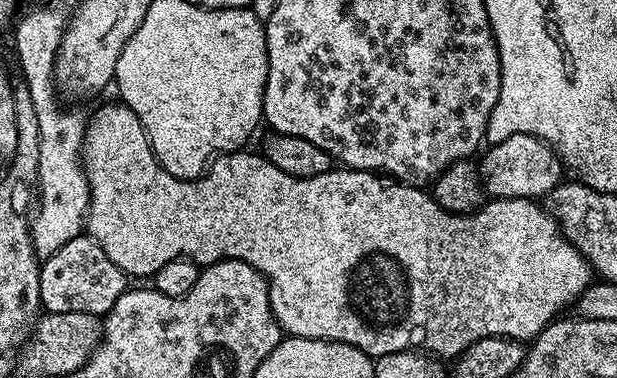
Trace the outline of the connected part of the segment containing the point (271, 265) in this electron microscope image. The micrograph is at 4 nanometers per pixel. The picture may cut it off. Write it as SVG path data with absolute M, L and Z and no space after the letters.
M119 101L104 103L95 114L91 114L84 134L84 172L88 174L90 189L87 234L96 239L98 245L102 245L106 257L110 257L110 261L114 261L114 265L118 265L125 276L155 276L156 271L166 265L166 261L175 259L190 259L201 265L217 263L223 259L241 259L258 269L258 273L262 273L268 280L270 307L280 323L281 332L289 336L354 345L362 349L362 353L373 357L407 351L409 348L423 348L425 352L436 357L456 357L470 345L486 337L499 335L505 339L531 341L540 334L542 328L547 327L563 312L560 310L567 303L568 306L575 304L578 296L594 283L594 272L588 260L582 257L582 253L578 253L578 249L574 249L572 242L561 233L556 218L549 210L544 208L543 211L539 202L531 199L492 199L485 202L473 215L451 215L432 200L427 190L401 183L391 177L381 178L371 171L351 169L333 169L318 173L318 177L290 177L290 173L282 173L282 169L265 159L263 154L251 155L248 149L230 151L227 155L213 158L207 172L198 179L175 179L170 173L166 173L166 169L162 169L162 165L154 157L148 132L144 130L142 121L138 121L136 114Z

